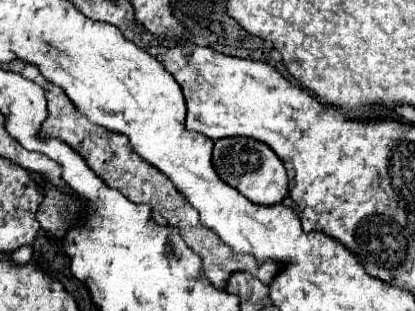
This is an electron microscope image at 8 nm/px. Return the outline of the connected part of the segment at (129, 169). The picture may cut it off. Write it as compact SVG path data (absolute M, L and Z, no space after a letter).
M33 69L33 79L47 93L49 117L43 123L41 135L43 137L57 137L57 139L65 141L67 145L71 145L73 149L77 149L77 153L81 153L81 157L87 161L87 165L109 187L119 189L133 203L149 203L153 209L157 209L167 219L169 225L177 225L179 227L179 235L183 237L183 241L187 243L187 247L193 249L203 259L203 273L209 277L209 281L217 289L223 291L227 287L229 275L235 273L235 271L247 271L253 277L257 277L259 281L263 281L265 285L271 285L271 277L275 277L275 273L279 273L279 265L275 265L275 261L265 261L265 265L259 265L259 261L255 261L255 257L251 257L251 255L233 255L233 249L227 247L219 239L217 233L213 233L211 229L207 229L205 225L201 225L199 213L191 205L185 203L185 197L181 193L177 193L175 185L163 173L159 173L159 169L155 169L153 165L149 165L147 161L143 161L131 149L131 145L127 141L127 135L123 135L123 133L111 133L109 129L103 129L103 127L87 121L87 117L83 117L83 113L79 113L75 109L75 105L67 99L67 95L63 93L63 89L59 89L53 83L49 83L35 69Z

